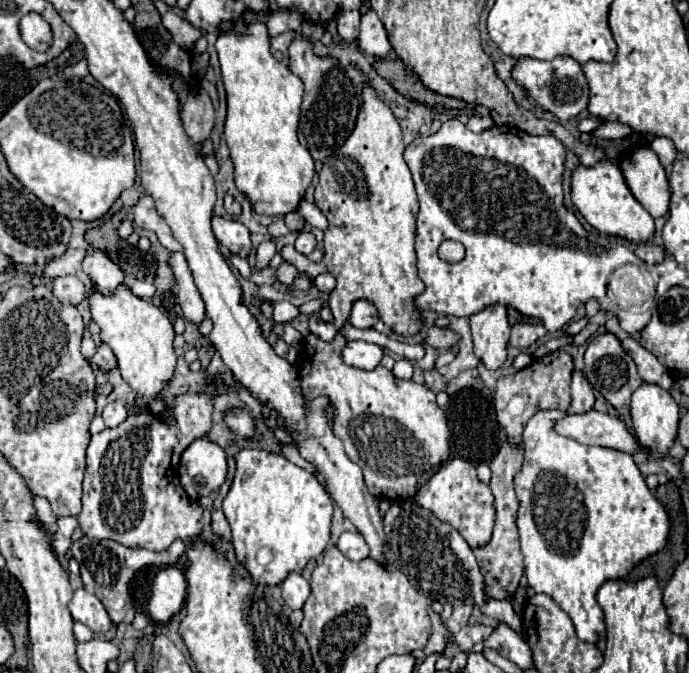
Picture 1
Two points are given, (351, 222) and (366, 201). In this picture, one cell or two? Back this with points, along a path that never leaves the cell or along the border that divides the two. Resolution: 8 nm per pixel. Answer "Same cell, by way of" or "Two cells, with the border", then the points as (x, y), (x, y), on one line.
Same cell, by way of (362, 214)

